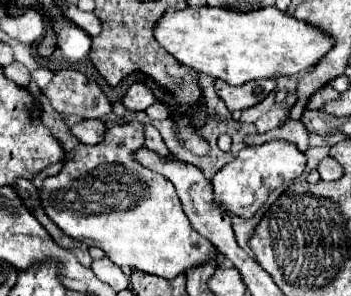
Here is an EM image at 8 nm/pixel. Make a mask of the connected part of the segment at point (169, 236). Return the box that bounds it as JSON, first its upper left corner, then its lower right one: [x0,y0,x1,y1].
[41,121,219,279]

